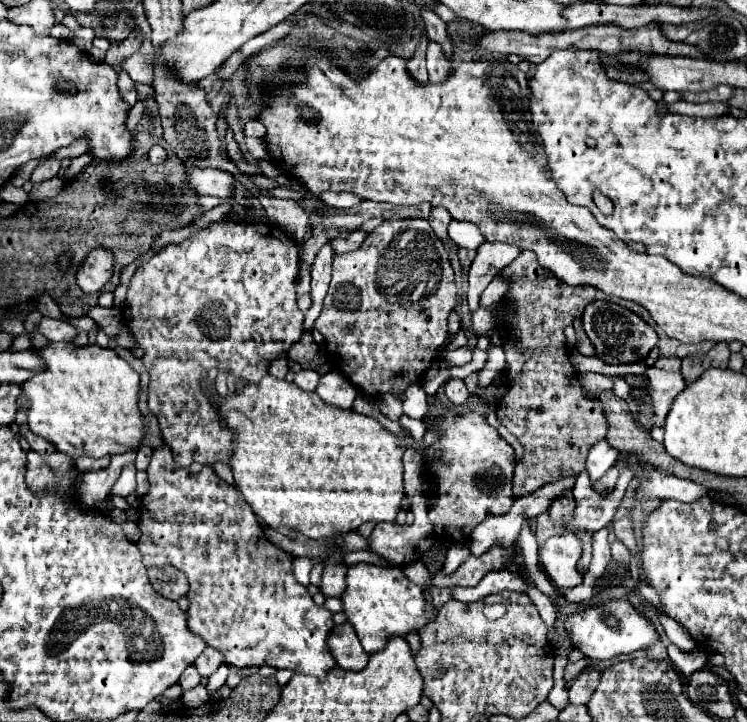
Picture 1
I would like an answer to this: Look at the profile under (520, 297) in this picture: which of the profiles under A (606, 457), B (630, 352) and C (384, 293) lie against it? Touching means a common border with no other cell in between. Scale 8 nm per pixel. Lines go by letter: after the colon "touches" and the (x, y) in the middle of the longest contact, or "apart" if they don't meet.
A: touches (590, 449)
B: touches (586, 306)
C: apart

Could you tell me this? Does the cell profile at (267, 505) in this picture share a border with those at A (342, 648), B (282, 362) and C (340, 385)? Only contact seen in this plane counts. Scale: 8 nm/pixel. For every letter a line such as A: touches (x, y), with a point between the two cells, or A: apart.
A: apart
B: touches (275, 376)
C: touches (329, 402)

